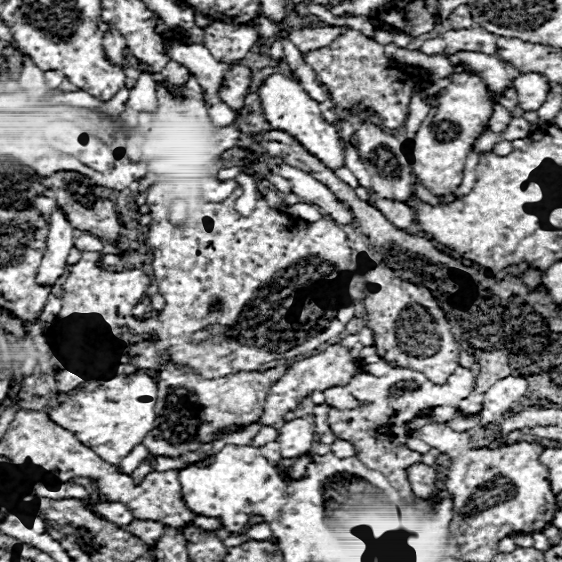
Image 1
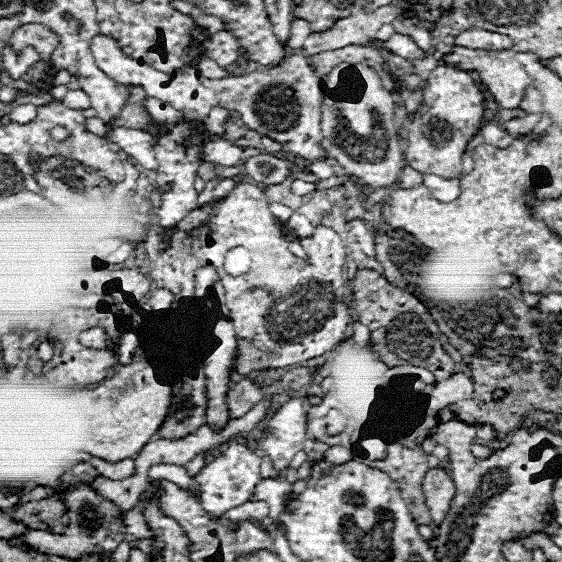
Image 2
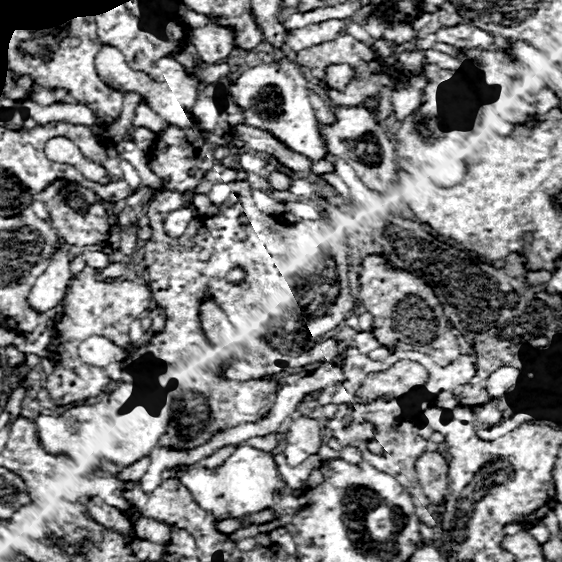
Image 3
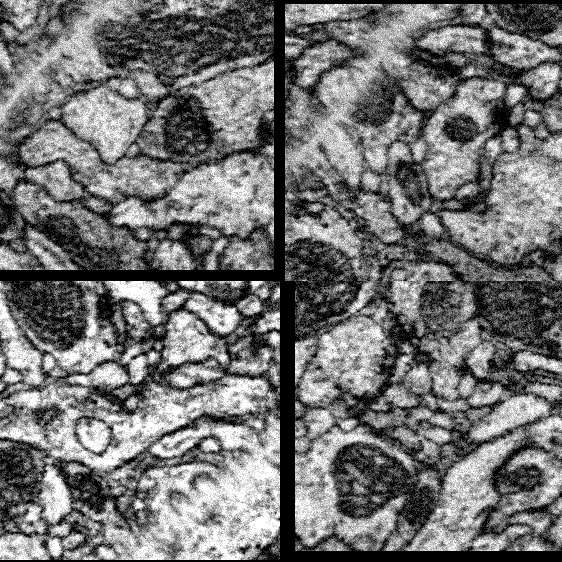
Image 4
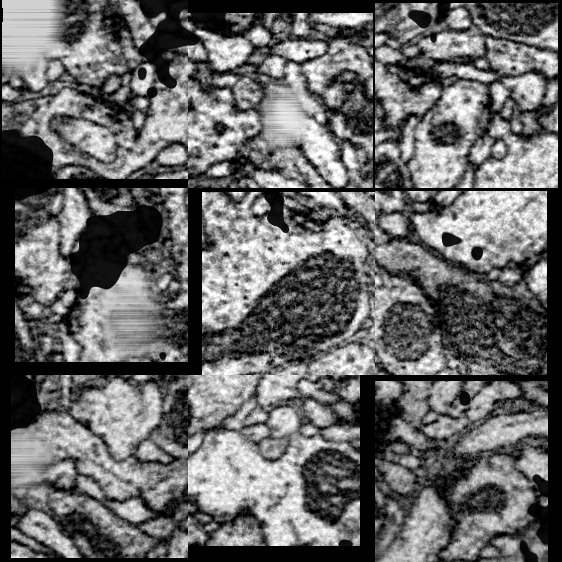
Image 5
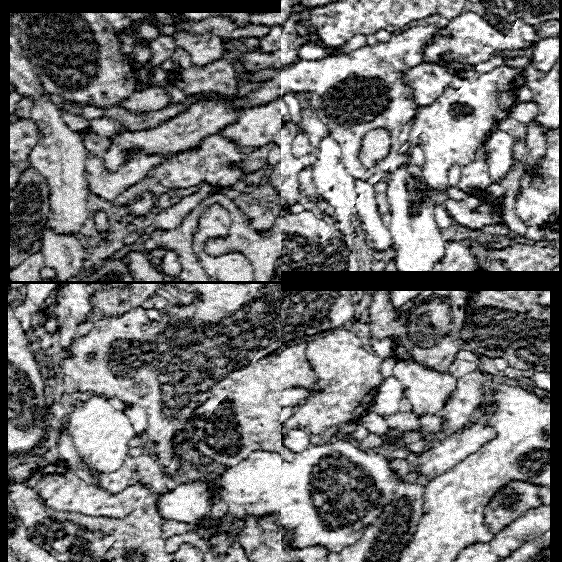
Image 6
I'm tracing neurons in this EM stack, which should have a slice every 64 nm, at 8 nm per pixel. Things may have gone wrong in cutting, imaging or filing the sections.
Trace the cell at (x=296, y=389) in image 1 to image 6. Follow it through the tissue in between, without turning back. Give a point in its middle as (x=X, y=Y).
(x=349, y=376)

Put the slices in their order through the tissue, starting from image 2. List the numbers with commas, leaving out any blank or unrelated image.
2, 3, 1, 5, 4, 6

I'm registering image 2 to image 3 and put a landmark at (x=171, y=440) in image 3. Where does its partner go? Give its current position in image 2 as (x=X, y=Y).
(x=160, y=436)

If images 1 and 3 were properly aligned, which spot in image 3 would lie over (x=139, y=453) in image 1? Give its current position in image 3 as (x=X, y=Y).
(x=150, y=457)

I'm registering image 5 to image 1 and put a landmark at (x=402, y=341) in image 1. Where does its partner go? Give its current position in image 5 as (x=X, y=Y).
(x=387, y=345)

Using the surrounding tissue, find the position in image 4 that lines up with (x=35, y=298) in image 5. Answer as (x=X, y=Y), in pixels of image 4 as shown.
(x=9, y=25)

